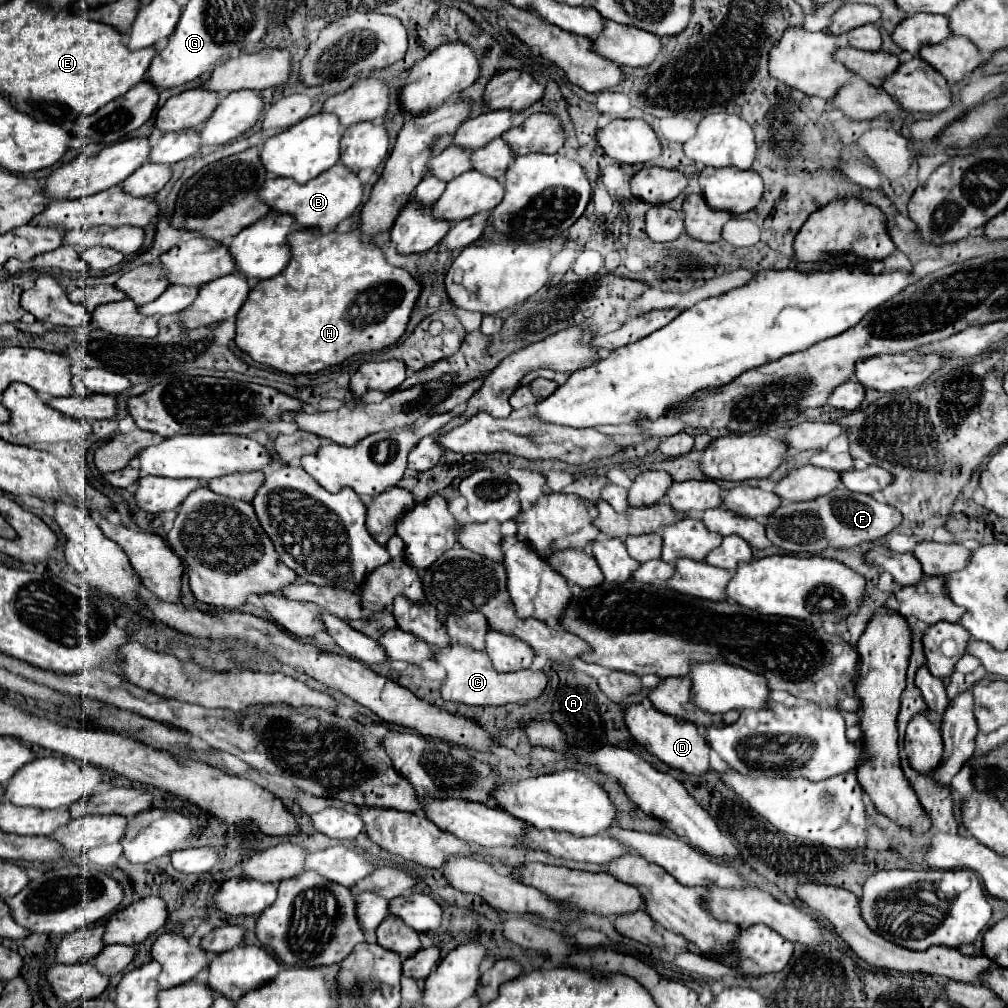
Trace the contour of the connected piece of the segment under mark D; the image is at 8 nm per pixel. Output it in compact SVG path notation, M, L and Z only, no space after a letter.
M633 704L625 710L625 724L631 730L633 738L653 756L657 756L661 762L665 762L671 768L683 770L687 774L695 774L701 776L705 774L711 766L709 766L709 742L703 740L703 736L699 734L697 726L693 722L681 720L677 716L669 716L663 714L659 710L647 710L641 704Z

